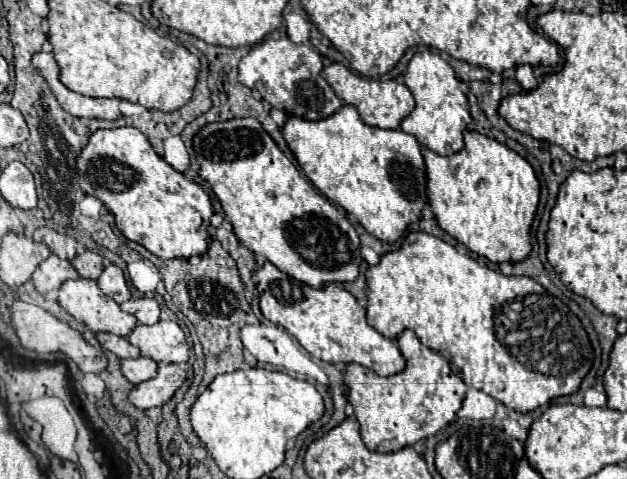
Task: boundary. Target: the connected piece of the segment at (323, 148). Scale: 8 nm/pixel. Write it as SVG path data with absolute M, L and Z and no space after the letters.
M343 105L335 115L321 121L305 121L289 115L287 125L283 127L283 137L309 181L329 201L353 215L373 237L385 243L395 243L405 235L411 223L417 223L423 217L421 211L427 209L427 167L421 153L423 145L409 133L403 133L401 129L387 131L371 127L361 121L353 105Z

